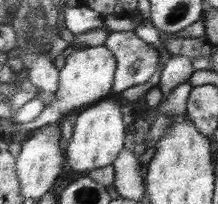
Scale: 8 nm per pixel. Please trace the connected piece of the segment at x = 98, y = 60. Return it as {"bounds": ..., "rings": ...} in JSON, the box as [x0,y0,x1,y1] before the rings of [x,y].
{"bounds":[53,45,119,112],"rings":[[[105,45],[74,48],[74,51],[66,57],[65,65],[60,70],[58,91],[53,94],[53,101],[57,101],[63,112],[71,112],[75,108],[97,102],[111,90],[113,74],[116,74],[115,64],[119,64],[115,62],[115,55]]]}

